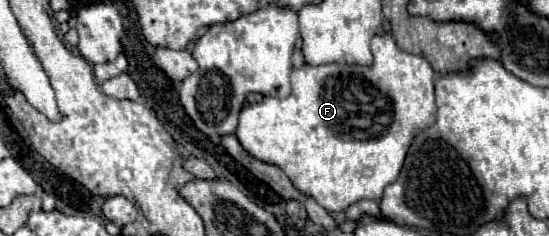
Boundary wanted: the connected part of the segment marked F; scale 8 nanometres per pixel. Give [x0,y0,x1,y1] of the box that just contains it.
[237,34,435,212]

